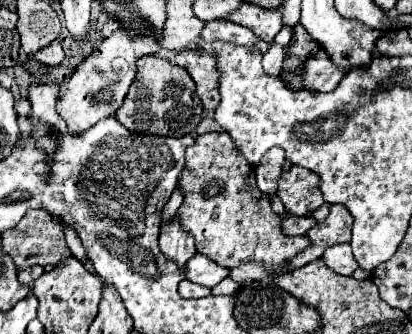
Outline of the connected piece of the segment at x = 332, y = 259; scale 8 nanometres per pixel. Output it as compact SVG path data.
M340 243L340 245L332 245L324 251L322 255L322 261L336 273L340 275L352 275L358 265L356 265L356 259L352 257L352 247L350 243Z

